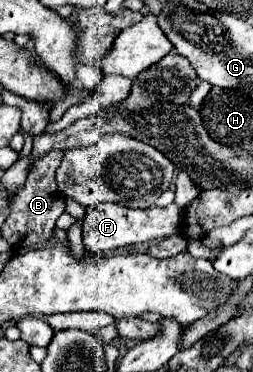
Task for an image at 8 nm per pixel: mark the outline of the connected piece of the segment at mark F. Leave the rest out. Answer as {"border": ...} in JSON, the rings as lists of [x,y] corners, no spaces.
{"border":[[[99,203],[95,209],[87,211],[83,219],[83,245],[87,253],[107,253],[119,247],[131,247],[145,241],[163,241],[165,237],[179,231],[183,221],[183,207],[171,203],[169,207],[151,207],[151,209],[129,209],[115,203]]]}

